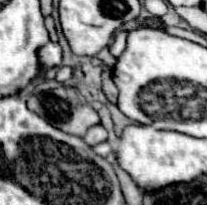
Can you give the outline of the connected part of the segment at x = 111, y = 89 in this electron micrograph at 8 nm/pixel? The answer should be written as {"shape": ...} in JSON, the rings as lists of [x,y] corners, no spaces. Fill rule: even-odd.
{"shape":[[[106,70],[106,72],[104,72],[102,80],[104,80],[104,94],[106,94],[106,98],[108,98],[112,104],[116,104],[116,96],[118,96],[118,90],[116,90],[116,86],[114,86],[112,78],[110,78],[110,70]]]}

